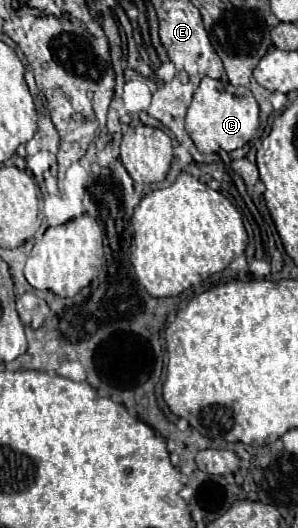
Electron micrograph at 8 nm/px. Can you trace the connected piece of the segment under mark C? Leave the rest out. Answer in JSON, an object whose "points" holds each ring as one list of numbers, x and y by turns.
{"points":[[203,77,187,111,185,129,201,153,235,151,249,143,259,127,259,105,247,87,235,87,229,81]]}

